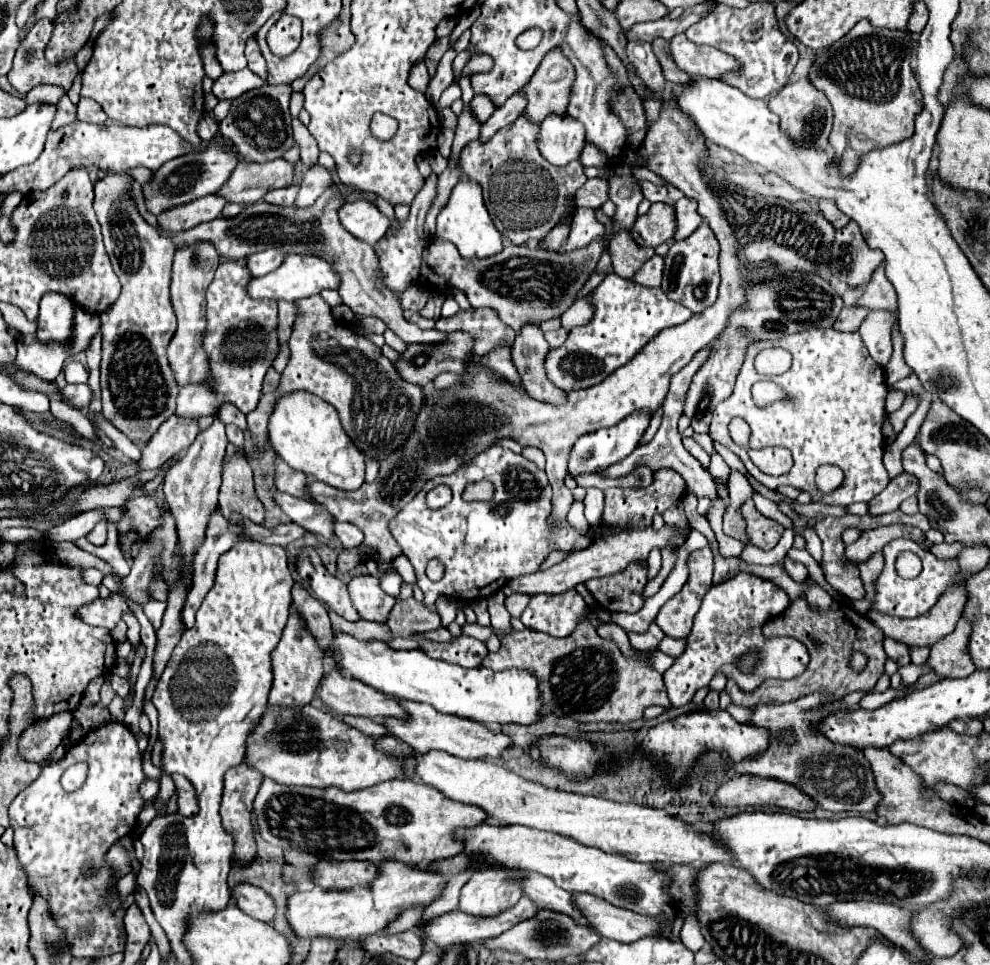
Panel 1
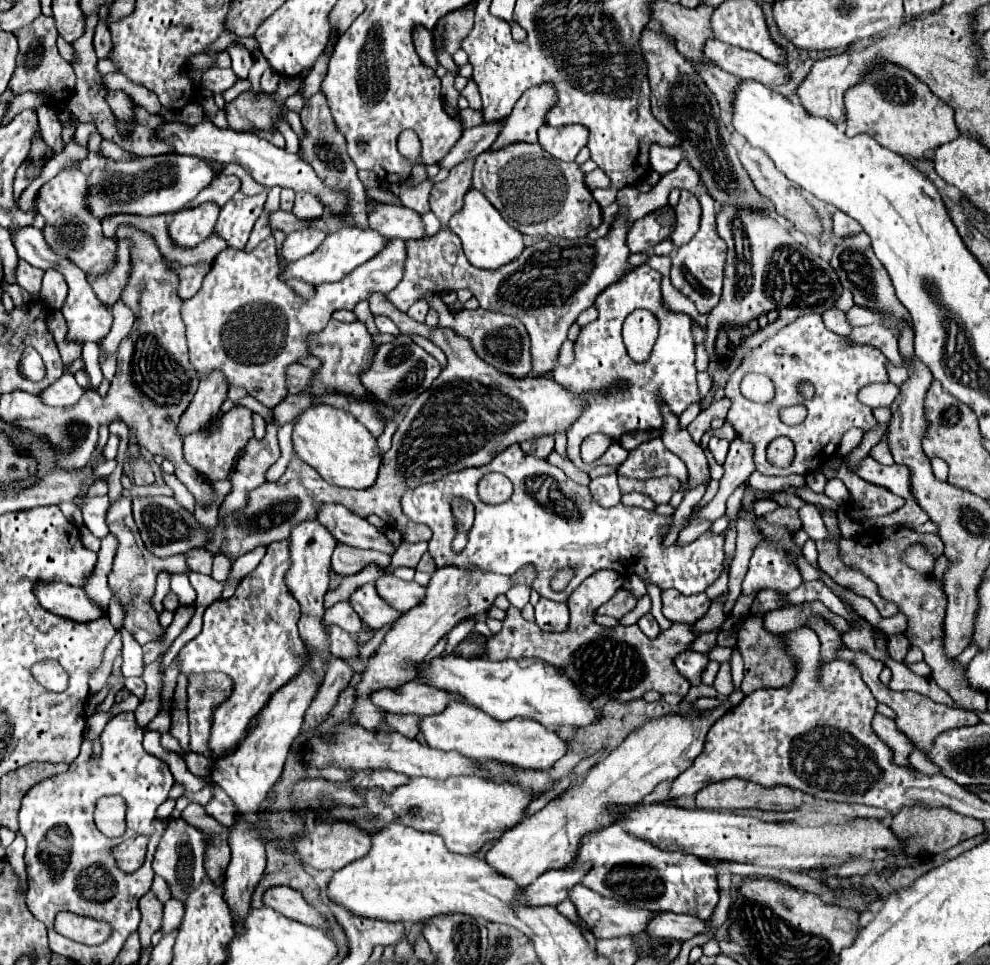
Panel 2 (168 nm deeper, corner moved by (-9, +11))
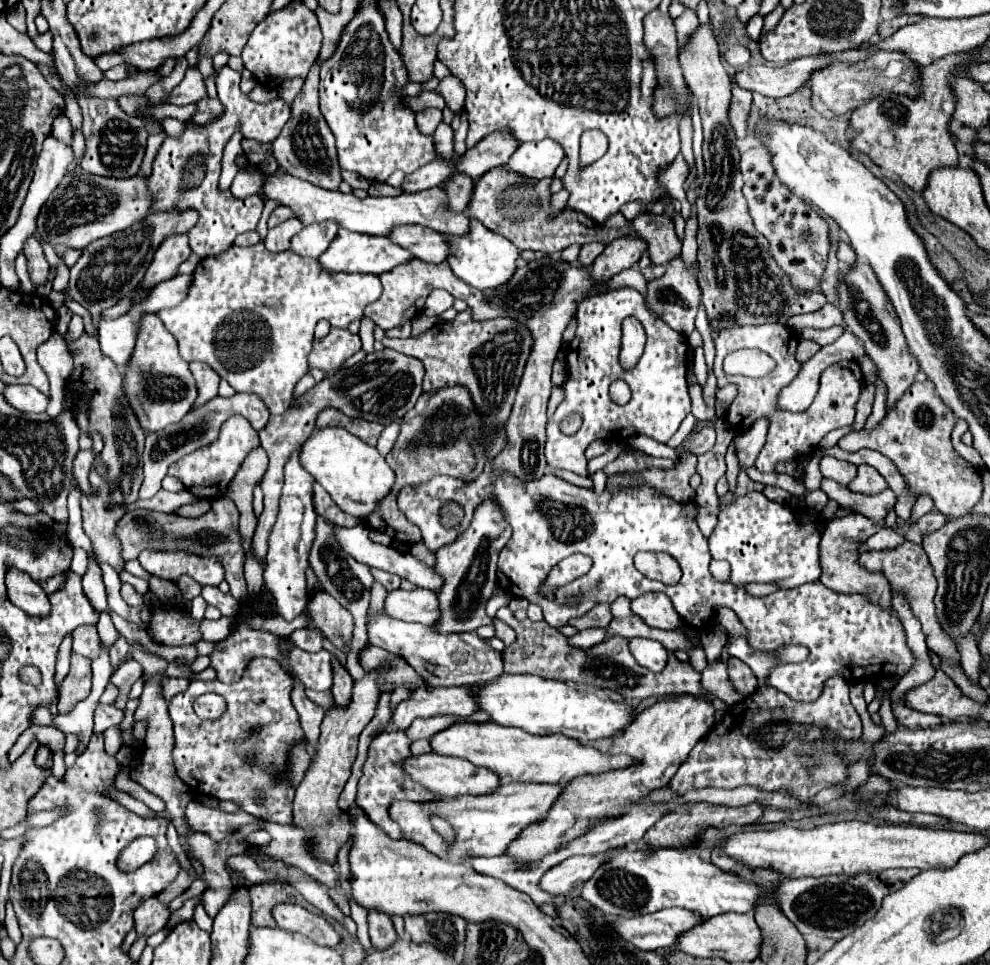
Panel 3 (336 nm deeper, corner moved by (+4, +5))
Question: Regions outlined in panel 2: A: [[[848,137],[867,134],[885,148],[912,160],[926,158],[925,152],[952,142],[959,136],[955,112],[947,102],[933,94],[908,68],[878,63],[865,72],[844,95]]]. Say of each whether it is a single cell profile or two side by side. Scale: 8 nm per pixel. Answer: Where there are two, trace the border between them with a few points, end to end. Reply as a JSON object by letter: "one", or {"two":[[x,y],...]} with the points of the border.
{"A":"one"}

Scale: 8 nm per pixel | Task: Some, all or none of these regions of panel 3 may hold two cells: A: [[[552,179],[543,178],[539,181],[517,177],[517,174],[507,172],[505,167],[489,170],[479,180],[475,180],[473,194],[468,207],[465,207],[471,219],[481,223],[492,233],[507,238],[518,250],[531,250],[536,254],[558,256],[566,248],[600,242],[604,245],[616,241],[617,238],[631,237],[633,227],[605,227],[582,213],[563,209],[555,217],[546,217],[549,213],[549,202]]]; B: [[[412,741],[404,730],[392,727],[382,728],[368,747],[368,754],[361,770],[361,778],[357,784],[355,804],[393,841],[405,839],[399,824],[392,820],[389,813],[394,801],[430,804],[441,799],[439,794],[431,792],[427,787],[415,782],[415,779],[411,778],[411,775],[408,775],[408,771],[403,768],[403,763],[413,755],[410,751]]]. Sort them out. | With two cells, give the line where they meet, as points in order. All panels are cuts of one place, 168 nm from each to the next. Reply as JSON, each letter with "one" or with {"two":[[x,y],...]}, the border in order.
{"A":"one","B":"one"}

